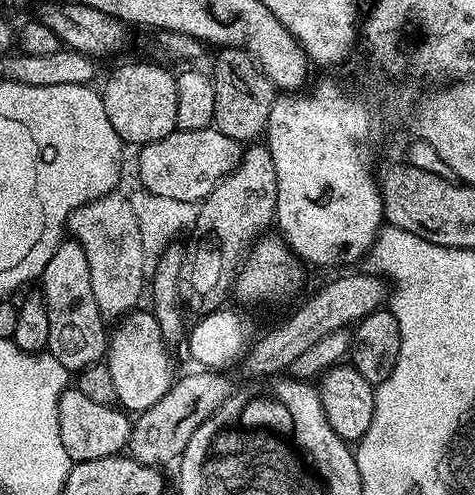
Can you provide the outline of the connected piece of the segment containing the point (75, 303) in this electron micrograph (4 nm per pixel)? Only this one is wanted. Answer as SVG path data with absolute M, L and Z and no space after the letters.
M62 240L42 271L39 284L47 307L47 323L51 323L47 352L70 371L80 371L100 362L107 353L107 322L99 315L99 307L95 307L91 267L87 267L87 255L78 241Z

